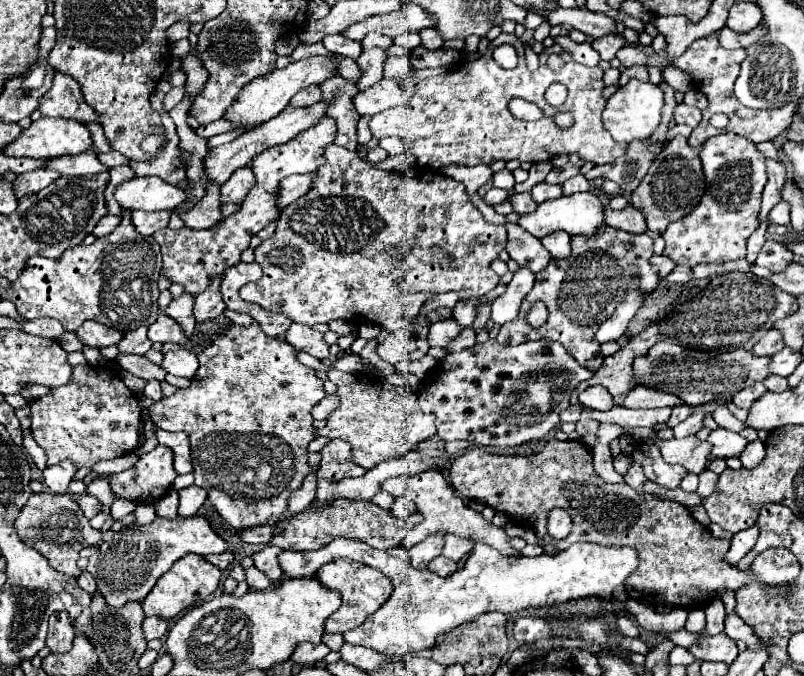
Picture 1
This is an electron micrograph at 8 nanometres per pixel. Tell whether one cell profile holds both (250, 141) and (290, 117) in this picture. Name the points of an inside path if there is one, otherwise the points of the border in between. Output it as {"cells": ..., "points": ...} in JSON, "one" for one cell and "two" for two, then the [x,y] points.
{"cells":"one","points":[[270,130]]}

